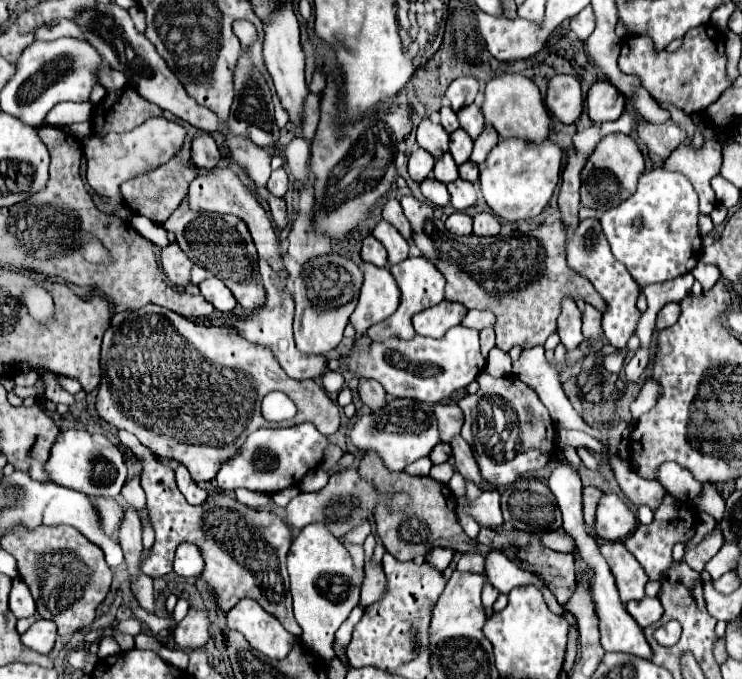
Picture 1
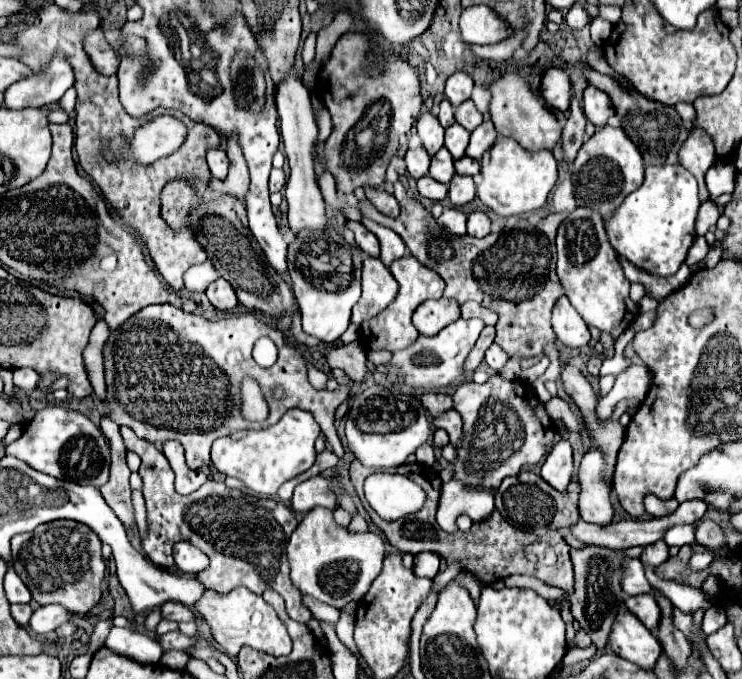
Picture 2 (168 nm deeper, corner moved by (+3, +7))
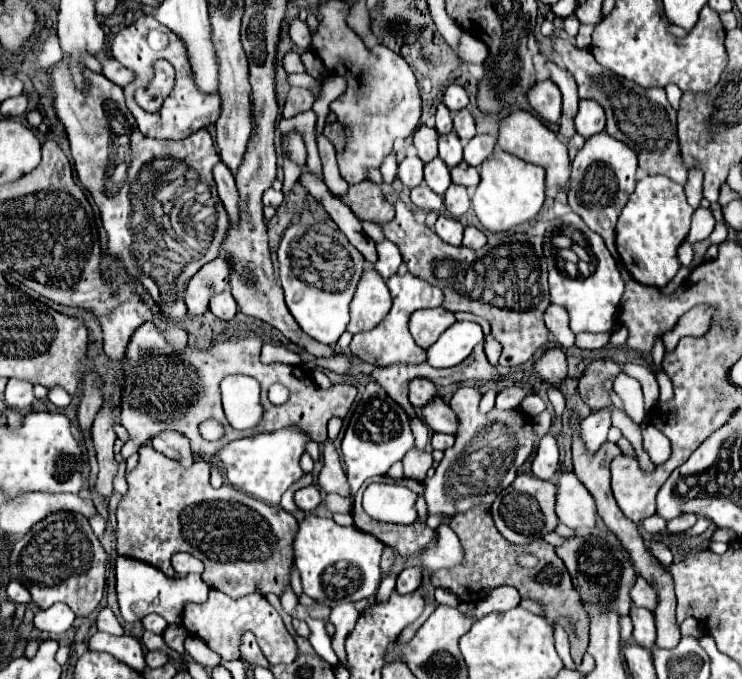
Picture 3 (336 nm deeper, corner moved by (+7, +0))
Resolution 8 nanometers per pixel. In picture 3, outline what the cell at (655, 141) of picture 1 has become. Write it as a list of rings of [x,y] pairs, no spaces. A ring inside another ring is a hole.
[[[551,37],[553,49],[561,55],[561,61],[569,73],[573,73],[577,85],[579,85],[579,97],[581,99],[595,99],[605,115],[607,115],[607,127],[605,131],[627,143],[639,157],[639,169],[643,169],[647,175],[667,175],[671,181],[685,185],[687,181],[687,169],[683,167],[683,161],[679,159],[677,149],[677,119],[675,109],[669,105],[665,97],[665,89],[645,89],[637,83],[631,83],[629,79],[623,79],[605,67],[599,67],[595,57],[589,49],[579,49],[567,39]]]

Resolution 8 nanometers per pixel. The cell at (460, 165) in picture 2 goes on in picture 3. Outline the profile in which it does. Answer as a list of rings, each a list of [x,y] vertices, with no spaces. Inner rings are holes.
[[[461,161],[457,167],[451,169],[451,177],[455,185],[463,185],[463,187],[477,187],[479,185],[479,171],[471,165],[467,165],[465,161]]]

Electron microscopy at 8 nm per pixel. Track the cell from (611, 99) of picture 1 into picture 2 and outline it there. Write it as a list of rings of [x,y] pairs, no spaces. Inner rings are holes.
[[[587,86],[585,92],[583,92],[583,112],[585,112],[587,120],[591,124],[595,124],[597,128],[605,126],[607,118],[615,114],[611,98],[595,86]]]

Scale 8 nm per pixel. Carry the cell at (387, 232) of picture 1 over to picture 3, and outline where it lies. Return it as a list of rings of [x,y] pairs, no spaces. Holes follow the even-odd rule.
[[[387,239],[381,241],[381,243],[377,243],[377,253],[379,253],[379,259],[377,259],[377,263],[375,263],[375,271],[377,271],[383,279],[389,279],[391,275],[397,273],[399,265],[403,263],[401,253],[399,253],[397,245],[391,243],[391,241],[387,241]]]

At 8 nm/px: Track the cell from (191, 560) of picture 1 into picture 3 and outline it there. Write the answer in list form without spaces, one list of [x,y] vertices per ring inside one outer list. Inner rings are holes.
[[[175,553],[173,555],[173,569],[177,571],[177,575],[203,573],[203,563],[189,553]]]

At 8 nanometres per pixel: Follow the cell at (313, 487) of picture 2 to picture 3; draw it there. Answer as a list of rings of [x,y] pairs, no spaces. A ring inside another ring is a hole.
[[[309,485],[309,487],[303,487],[303,489],[295,491],[295,503],[297,503],[297,507],[301,511],[309,513],[309,511],[313,511],[321,503],[321,495],[319,495],[317,487]]]

